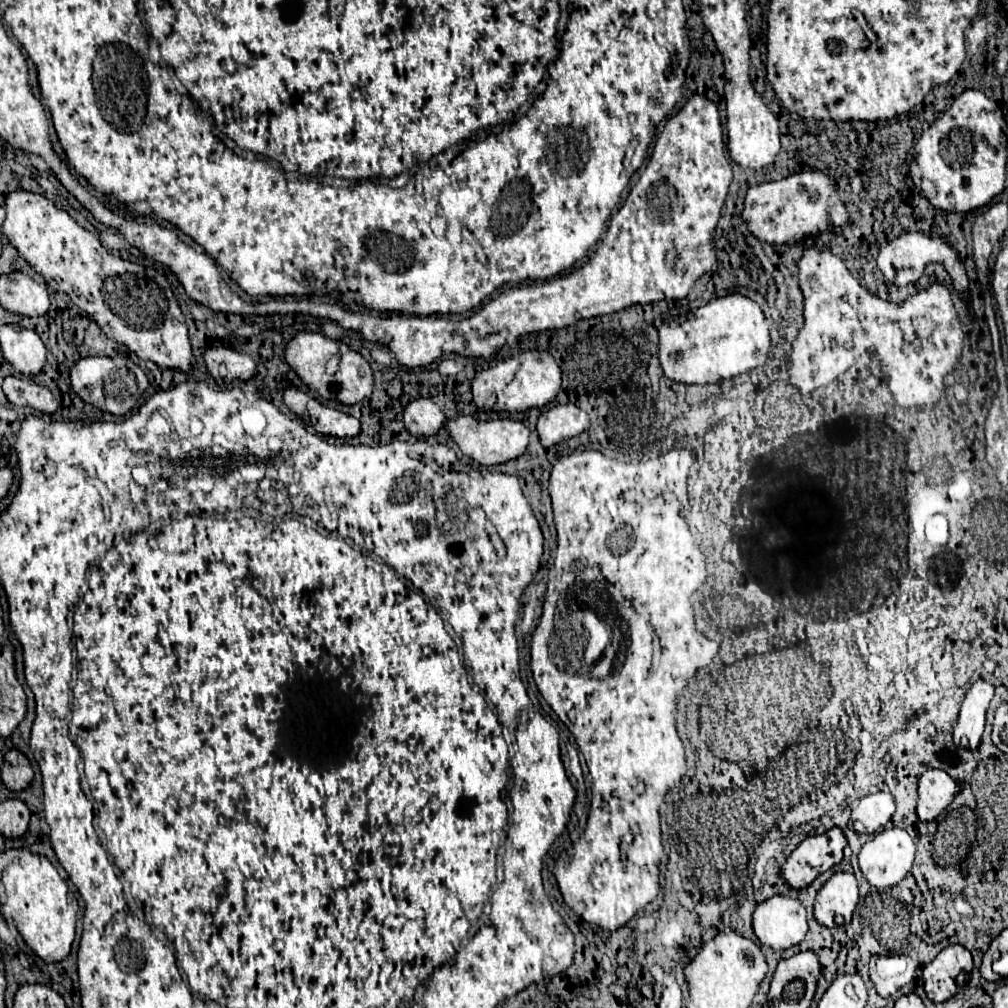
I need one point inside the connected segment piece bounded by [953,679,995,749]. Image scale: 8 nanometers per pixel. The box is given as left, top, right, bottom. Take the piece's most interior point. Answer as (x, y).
(969, 728)

